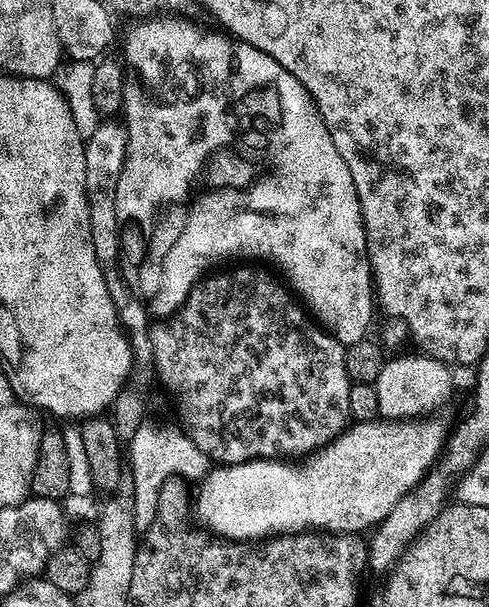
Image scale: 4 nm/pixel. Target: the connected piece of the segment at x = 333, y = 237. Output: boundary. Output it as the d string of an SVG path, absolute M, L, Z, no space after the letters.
M159 19L156 23L143 23L140 27L133 28L132 31L128 33L127 40L123 43L123 51L127 54L128 59L126 59L126 62L129 64L129 67L129 62L131 62L132 69L139 74L140 79L139 91L133 92L134 90L132 90L125 99L125 116L127 115L127 119L125 118L125 126L127 128L127 156L123 162L123 167L119 171L117 193L115 194L117 221L119 222L120 230L119 245L121 248L121 264L123 263L123 275L127 278L123 278L126 286L130 288L132 294L134 294L139 302L146 308L148 316L166 317L174 315L175 309L182 305L183 300L186 299L192 286L198 283L200 279L204 278L205 272L208 269L219 265L214 265L214 263L219 263L222 259L235 259L231 261L263 261L259 259L268 259L269 262L276 263L276 265L287 274L288 280L286 279L286 282L289 284L290 290L302 300L306 310L310 312L310 314L314 316L324 328L326 328L337 342L346 345L353 341L361 341L362 339L368 338L370 331L367 330L371 327L371 314L373 314L374 311L377 311L377 299L373 294L371 258L367 255L367 234L365 233L365 225L363 224L363 214L361 213L359 198L357 197L357 189L353 183L353 173L349 173L349 165L345 165L345 157L341 157L341 153L337 153L337 145L333 145L333 137L329 133L329 129L321 117L319 106L315 104L315 100L311 98L311 94L301 85L301 81L297 81L297 77L293 77L293 73L289 73L285 70L285 68L283 68L272 55L261 53L261 49L257 49L248 43L234 43L226 34L223 35L206 35L197 24L190 23L187 19Z

